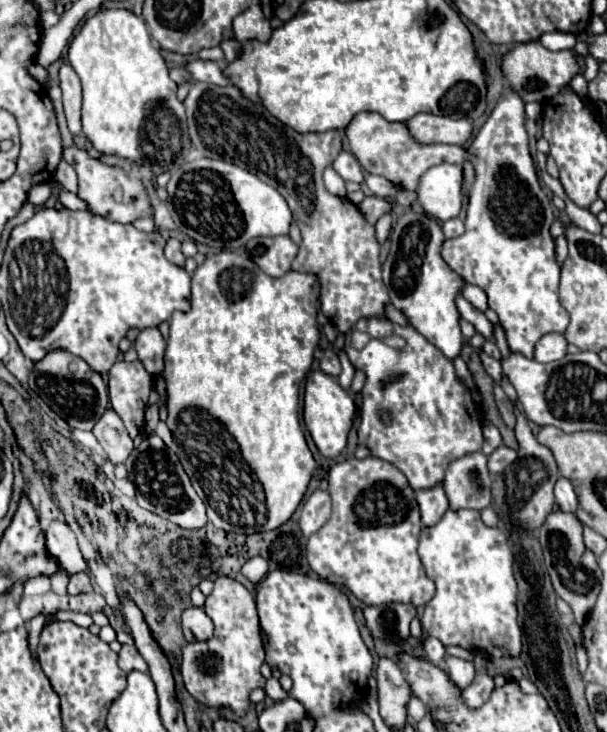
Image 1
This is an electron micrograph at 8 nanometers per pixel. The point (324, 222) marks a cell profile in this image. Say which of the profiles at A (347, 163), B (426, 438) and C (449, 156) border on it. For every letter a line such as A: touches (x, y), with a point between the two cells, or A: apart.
A: touches (337, 156)
B: touches (363, 318)
C: touches (343, 138)

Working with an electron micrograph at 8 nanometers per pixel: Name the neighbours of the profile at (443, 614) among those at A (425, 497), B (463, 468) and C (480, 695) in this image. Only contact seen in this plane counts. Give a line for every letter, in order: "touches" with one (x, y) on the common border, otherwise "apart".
A: touches (438, 519)
B: touches (464, 507)
C: touches (481, 655)

